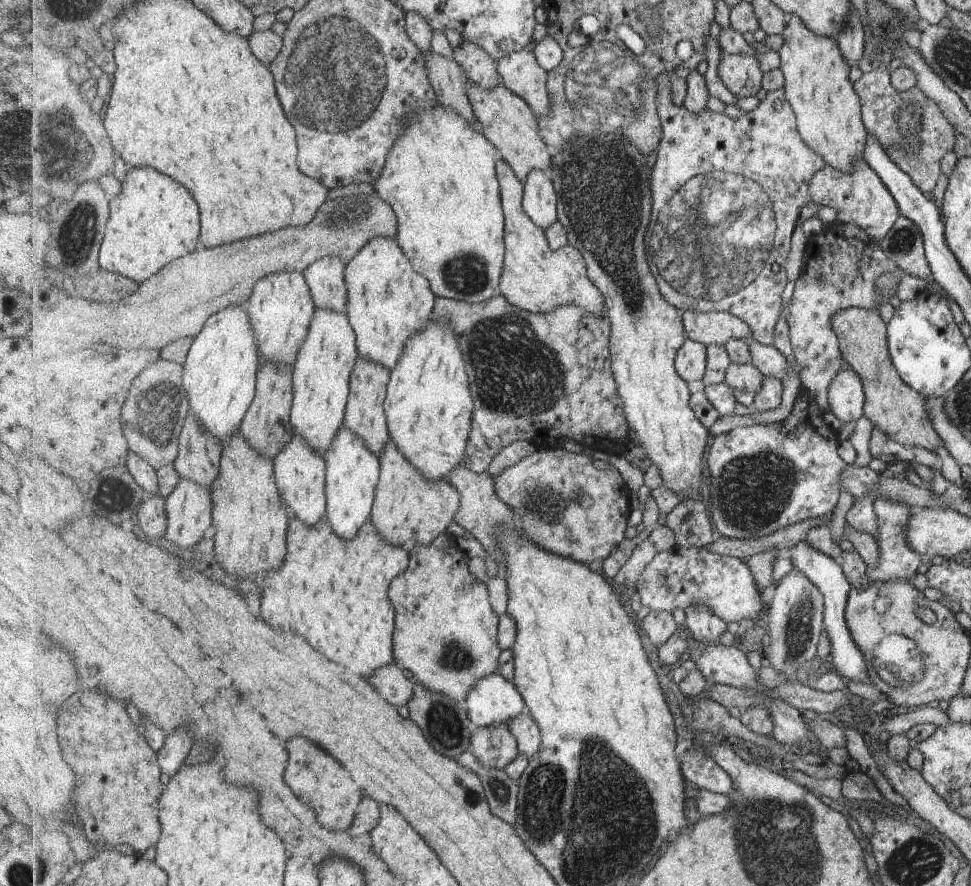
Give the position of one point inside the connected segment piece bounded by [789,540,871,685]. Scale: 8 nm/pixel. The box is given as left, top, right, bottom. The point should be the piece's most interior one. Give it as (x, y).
(827, 573)

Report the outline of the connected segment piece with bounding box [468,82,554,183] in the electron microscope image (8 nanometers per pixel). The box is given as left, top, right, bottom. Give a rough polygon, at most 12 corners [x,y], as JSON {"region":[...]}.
{"region":[[470,82],[480,129],[522,183],[551,168],[539,118],[502,82]]}

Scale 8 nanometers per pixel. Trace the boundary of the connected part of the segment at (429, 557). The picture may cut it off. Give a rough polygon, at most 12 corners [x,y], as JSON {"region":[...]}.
{"region":[[455,536],[409,547],[394,662],[463,701],[500,615]]}

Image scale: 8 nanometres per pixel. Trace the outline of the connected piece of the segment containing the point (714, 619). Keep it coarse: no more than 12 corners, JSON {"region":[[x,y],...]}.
{"region":[[705,603],[688,608],[685,624],[702,643],[717,643],[727,622]]}

